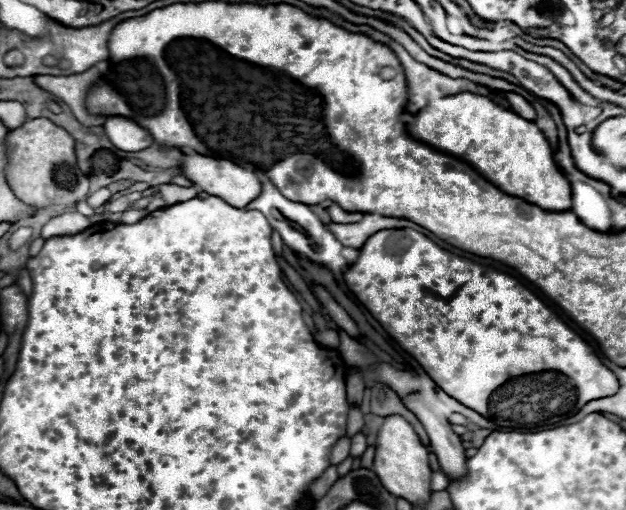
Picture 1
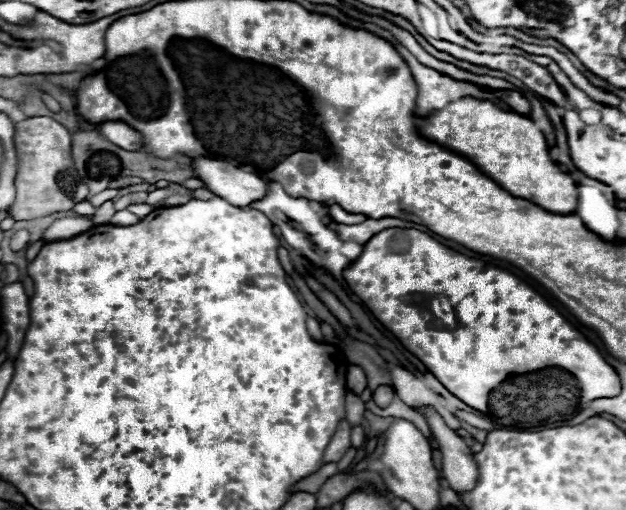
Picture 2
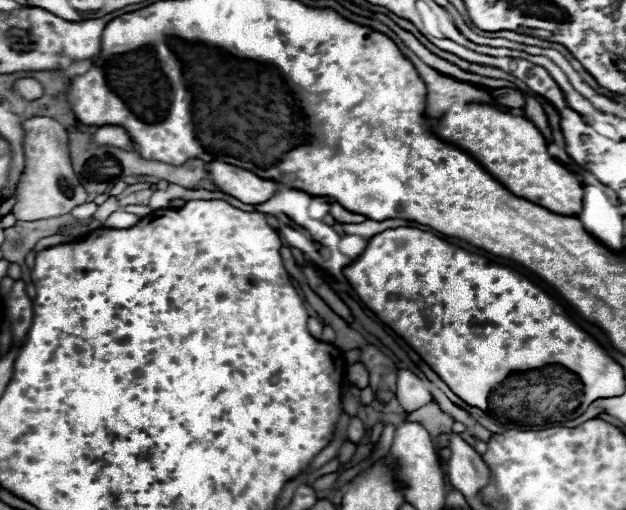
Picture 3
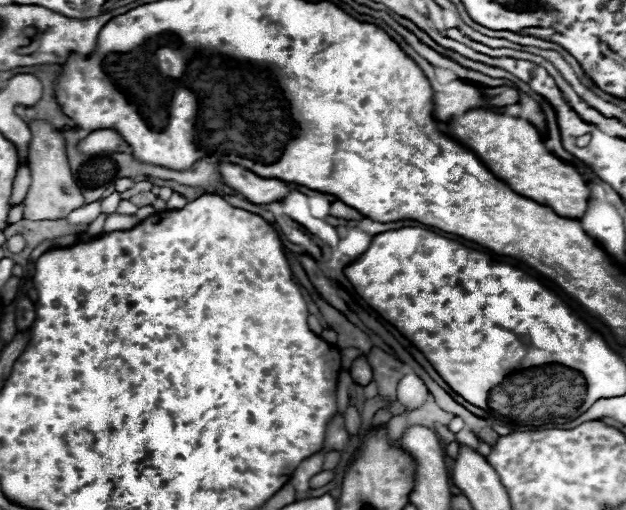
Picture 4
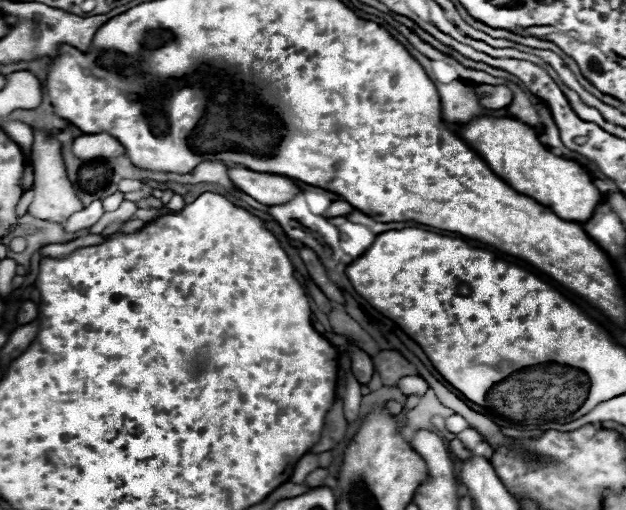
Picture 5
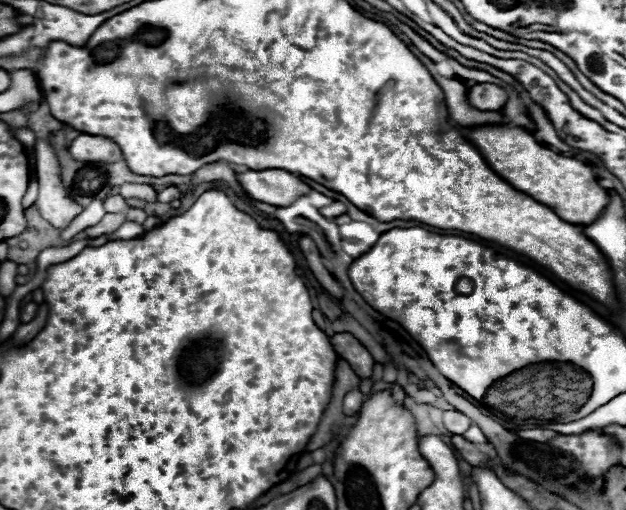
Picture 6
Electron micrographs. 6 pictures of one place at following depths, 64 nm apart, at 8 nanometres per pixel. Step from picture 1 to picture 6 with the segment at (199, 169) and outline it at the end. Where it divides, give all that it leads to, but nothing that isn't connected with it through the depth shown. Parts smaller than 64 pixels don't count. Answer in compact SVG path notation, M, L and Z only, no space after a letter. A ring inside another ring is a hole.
M248 170L248 172L238 174L238 180L254 200L266 202L266 204L272 204L272 206L290 206L300 196L306 196L306 194L312 192L312 188L306 182L302 182L298 176L294 176L286 170L260 170L260 172Z

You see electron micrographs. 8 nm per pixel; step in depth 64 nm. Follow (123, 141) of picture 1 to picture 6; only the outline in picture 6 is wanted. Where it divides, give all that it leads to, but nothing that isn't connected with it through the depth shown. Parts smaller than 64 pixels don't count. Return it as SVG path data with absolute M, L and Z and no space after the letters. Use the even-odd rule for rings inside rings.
M80 134L70 144L70 154L74 160L80 162L102 162L102 164L112 164L122 158L122 152L114 142L92 134Z

